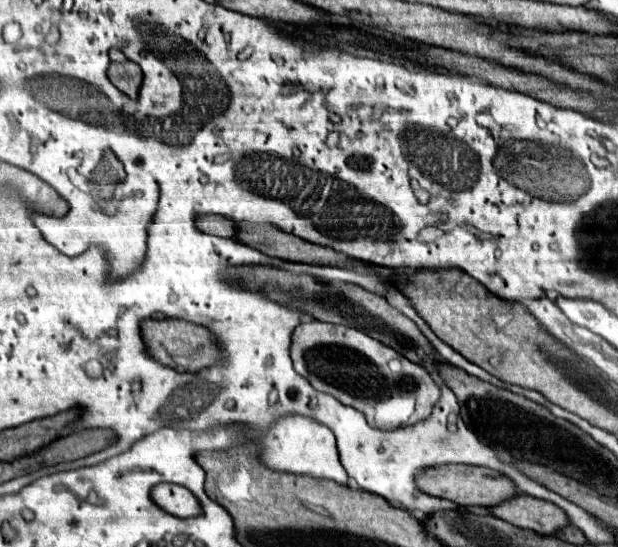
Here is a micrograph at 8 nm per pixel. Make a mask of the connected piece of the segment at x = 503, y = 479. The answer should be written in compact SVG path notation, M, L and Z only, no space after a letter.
M443 466L437 474L433 476L423 476L417 480L417 486L421 486L423 492L439 496L439 498L447 498L457 502L459 506L497 506L499 502L505 502L511 496L517 496L517 486L511 478L491 470L491 468L479 468L479 466Z

